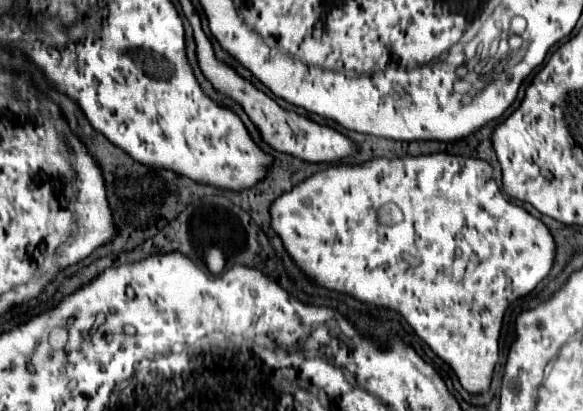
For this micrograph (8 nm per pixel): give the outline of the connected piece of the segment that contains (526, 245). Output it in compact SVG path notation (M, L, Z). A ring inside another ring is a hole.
M432 153L432 155L404 157L404 159L378 157L378 159L370 159L364 163L332 165L332 167L318 171L312 177L300 181L298 185L294 185L292 191L286 191L280 197L276 197L270 205L270 227L282 239L282 245L284 245L286 253L290 255L290 259L294 261L294 265L314 285L326 287L326 289L332 289L338 293L346 293L366 305L384 307L384 309L390 309L390 311L396 311L398 315L402 315L402 319L414 329L414 333L424 343L428 343L428 347L434 351L434 355L450 365L450 369L458 377L460 385L470 395L482 395L490 387L494 365L498 361L498 339L500 339L500 331L502 331L502 319L504 319L508 305L514 299L518 299L526 293L532 293L536 289L536 285L550 273L554 259L556 259L556 241L554 241L550 229L538 217L530 215L526 209L510 203L502 195L500 187L496 185L494 177L492 177L492 165L482 159L460 157L460 155L450 155L450 153ZM386 203L396 203L402 209L404 219L398 225L388 227L378 221L378 209Z

